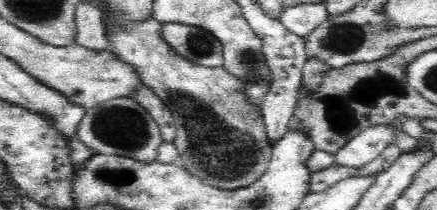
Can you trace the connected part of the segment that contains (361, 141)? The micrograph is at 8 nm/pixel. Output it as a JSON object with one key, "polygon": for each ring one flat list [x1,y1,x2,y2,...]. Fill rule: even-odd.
{"polygon":[[373,125,348,140,345,146,337,151,334,154,334,164,350,170,361,170,367,164,374,163,385,147,393,143,393,135,393,131,386,126]]}

